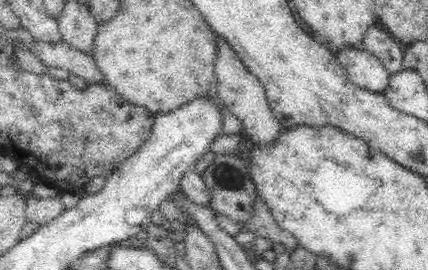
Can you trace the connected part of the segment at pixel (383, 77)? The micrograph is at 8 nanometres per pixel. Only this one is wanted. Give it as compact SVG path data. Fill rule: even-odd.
M356 45L336 48L336 58L346 71L346 76L362 89L382 93L391 75L378 59Z

